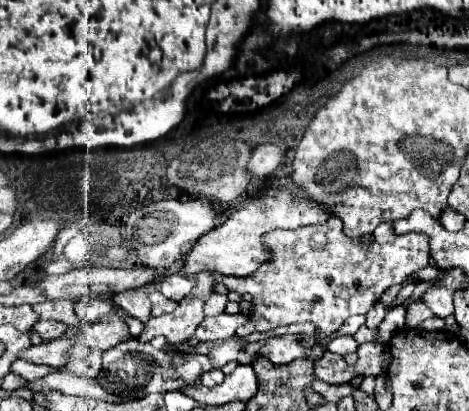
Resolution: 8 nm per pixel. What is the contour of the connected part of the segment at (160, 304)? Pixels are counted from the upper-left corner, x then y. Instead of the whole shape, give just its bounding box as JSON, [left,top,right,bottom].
[148,292,178,316]

